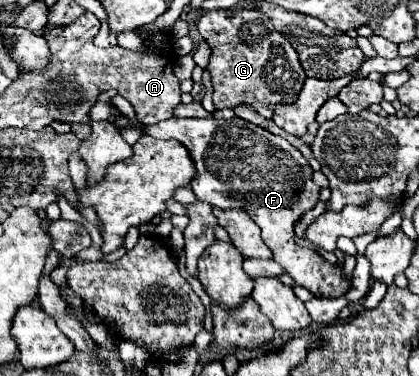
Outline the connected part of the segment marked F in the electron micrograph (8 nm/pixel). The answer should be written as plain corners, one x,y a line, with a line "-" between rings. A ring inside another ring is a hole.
113,115
109,121
117,127
137,127
155,139
177,139
193,155
197,175
191,183
199,201
219,209
243,209
259,225
265,245
273,251
273,259
285,269
293,281
309,289
319,299
337,299
351,289
351,281
343,271
343,263
329,263
313,249
295,243
295,223
313,209
319,201
321,187
313,183
309,161
287,139
265,131
259,125
233,119
177,119
155,125
131,123
123,115

